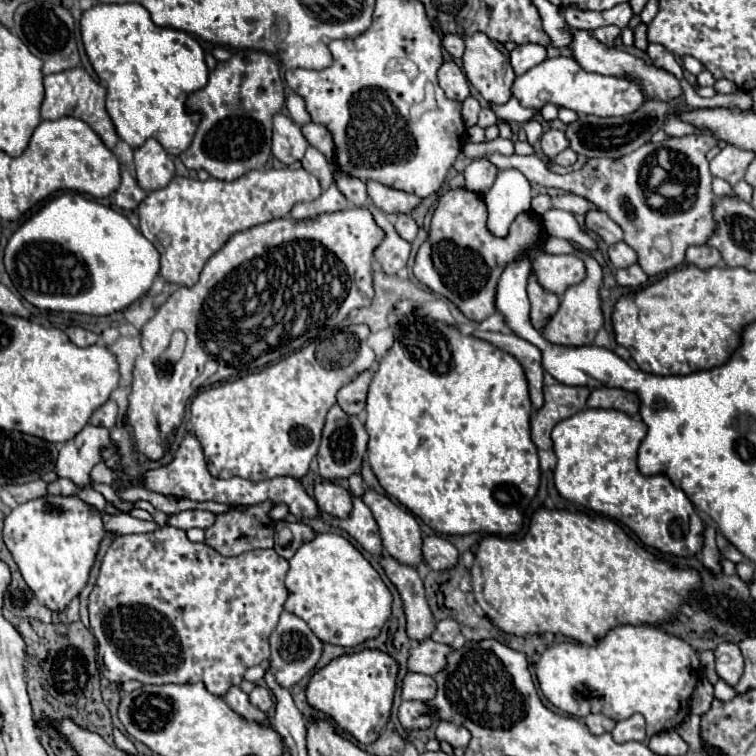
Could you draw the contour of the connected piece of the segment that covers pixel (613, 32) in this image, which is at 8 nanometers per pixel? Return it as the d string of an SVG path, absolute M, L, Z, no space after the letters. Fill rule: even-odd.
M607 25L607 27L599 27L599 29L593 29L591 31L591 35L599 41L599 43L603 43L603 45L613 45L613 41L615 41L615 37L621 33L621 29L619 27L615 27L615 25Z

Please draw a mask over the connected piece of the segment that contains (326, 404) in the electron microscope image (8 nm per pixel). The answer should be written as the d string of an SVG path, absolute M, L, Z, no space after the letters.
M349 325L345 329L339 329L335 343L321 343L321 347L311 343L309 347L291 353L289 357L259 373L199 391L197 397L191 401L189 421L193 425L197 441L203 447L209 473L217 479L241 477L247 481L265 481L273 477L303 479L309 471L311 459L317 455L325 415L327 409L335 405L337 391L377 361L373 349L367 345L367 337L367 325Z

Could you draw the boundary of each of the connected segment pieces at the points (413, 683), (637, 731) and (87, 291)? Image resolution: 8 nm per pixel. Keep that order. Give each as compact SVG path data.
M407 673L401 685L401 699L427 701L435 697L435 679L421 673Z
M633 715L625 721L619 721L615 729L611 731L613 739L617 743L627 743L627 741L645 741L645 719L641 715Z
M79 193L51 199L9 239L5 269L15 289L35 307L111 315L147 293L159 273L159 253L125 215Z

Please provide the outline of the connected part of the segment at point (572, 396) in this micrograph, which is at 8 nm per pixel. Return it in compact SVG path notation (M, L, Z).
M555 383L551 387L545 387L543 389L543 395L545 395L543 409L537 409L535 415L531 417L533 443L539 449L551 449L553 447L551 429L559 421L585 409L589 393L591 391L587 387L569 387L563 383Z

